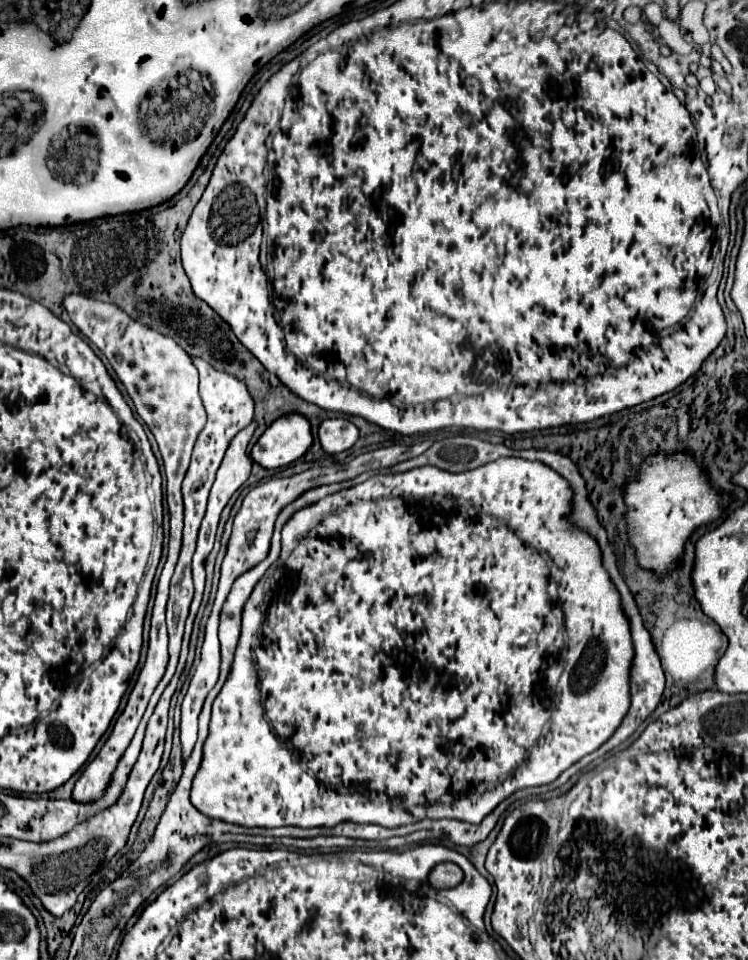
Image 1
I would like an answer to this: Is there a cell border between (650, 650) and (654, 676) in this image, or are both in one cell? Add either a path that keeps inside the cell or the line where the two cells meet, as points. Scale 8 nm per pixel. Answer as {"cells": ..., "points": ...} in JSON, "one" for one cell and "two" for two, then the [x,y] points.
{"cells":"one","points":[[648,672]]}

